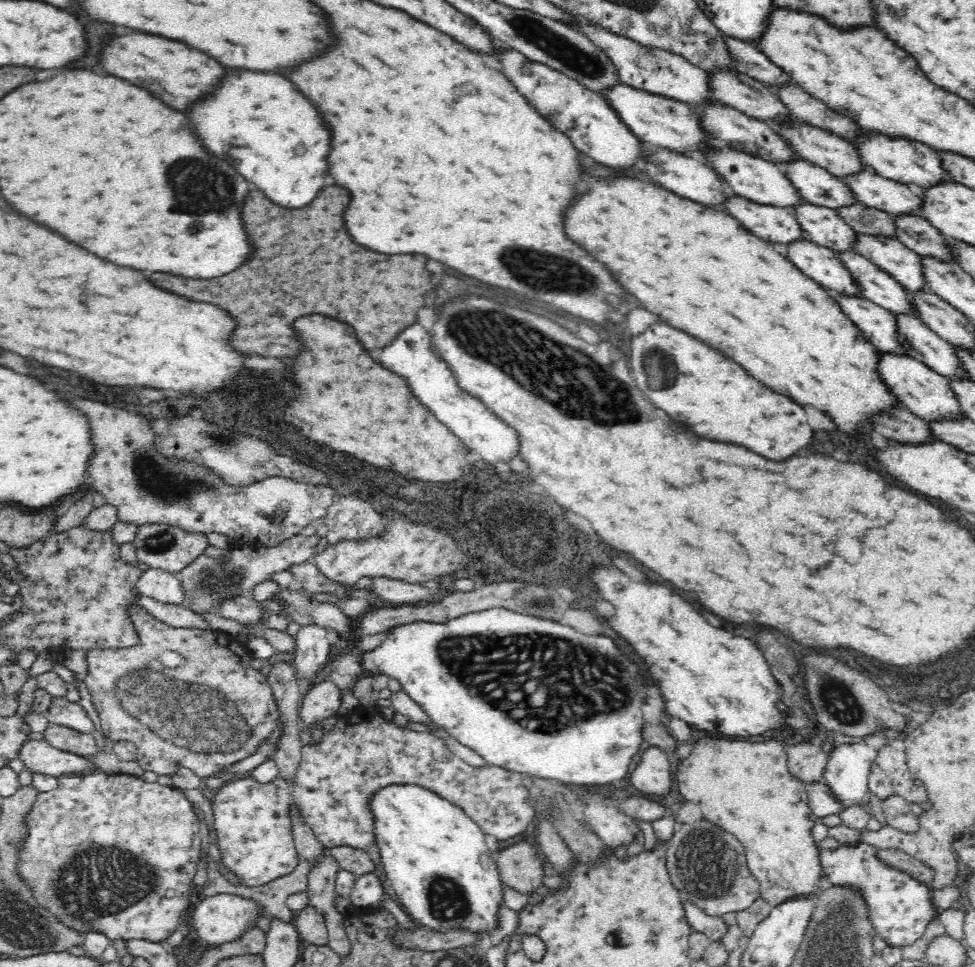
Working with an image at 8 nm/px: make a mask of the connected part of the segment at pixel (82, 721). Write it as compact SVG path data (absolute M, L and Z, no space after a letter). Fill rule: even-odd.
M53 697L44 715L49 722L82 735L92 736L93 732L96 732L96 726L86 711L78 703L68 701L66 697Z

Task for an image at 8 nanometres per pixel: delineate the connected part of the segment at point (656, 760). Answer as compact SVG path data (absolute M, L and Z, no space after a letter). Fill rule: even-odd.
M655 745L642 750L636 768L630 772L631 784L647 794L666 795L671 785L669 756Z

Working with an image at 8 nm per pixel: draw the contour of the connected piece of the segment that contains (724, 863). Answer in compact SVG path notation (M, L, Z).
M703 816L696 818L692 824L682 823L680 828L673 832L668 843L667 865L670 879L674 887L680 891L684 903L695 904L704 913L720 917L726 912L738 912L748 908L759 897L760 883L747 865L744 845L733 834L726 832L717 824L706 820Z

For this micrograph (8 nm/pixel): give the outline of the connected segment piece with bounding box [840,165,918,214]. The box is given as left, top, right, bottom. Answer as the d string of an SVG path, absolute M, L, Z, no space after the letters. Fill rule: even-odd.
M864 165L847 172L840 176L840 181L846 185L852 200L866 206L873 206L890 214L906 210L916 212L918 196L906 183L886 178L870 167Z

